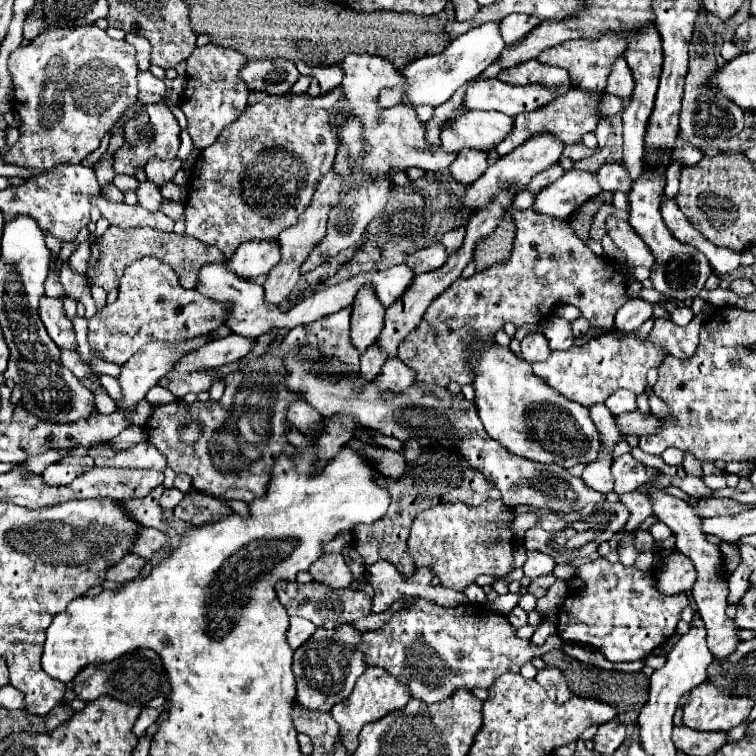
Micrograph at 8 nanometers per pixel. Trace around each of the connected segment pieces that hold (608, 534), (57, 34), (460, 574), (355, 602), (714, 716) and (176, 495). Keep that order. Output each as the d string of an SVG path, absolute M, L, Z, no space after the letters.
M618 501L616 503L616 511L614 513L606 513L602 509L598 509L596 505L586 505L580 511L572 511L572 513L544 513L538 521L536 527L526 531L526 539L524 545L526 549L534 549L534 551L542 551L550 557L556 559L556 563L570 563L576 557L588 557L592 555L600 543L610 541L614 537L616 531L620 531L626 521L628 521L628 509Z
M96 25L86 27L50 27L40 33L28 47L10 53L8 71L14 79L14 109L22 119L20 139L4 155L6 163L32 167L34 171L54 169L64 163L80 163L88 153L96 151L104 135L118 117L136 103L138 65L132 47L126 41L114 41Z
M460 501L438 503L414 519L408 539L408 555L416 569L430 567L444 587L456 591L464 591L478 575L492 575L496 579L506 577L514 563L514 517L516 511L502 501L484 501L478 507Z
M278 581L276 595L280 603L286 607L288 615L304 617L312 621L316 627L320 625L342 625L354 619L362 619L372 613L372 597L366 595L362 589L332 589L324 583L296 583L296 581Z
M708 681L688 693L688 703L684 705L684 725L696 731L730 731L746 721L752 707L752 699L724 695L718 685Z
M174 487L172 489L164 489L164 493L160 497L160 507L164 511L172 511L182 501L182 497L184 497L184 493L178 491L178 489L174 489Z

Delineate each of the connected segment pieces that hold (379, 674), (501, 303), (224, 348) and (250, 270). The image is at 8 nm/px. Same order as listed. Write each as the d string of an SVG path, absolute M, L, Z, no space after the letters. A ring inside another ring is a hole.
M382 667L366 669L364 675L360 675L360 679L356 681L350 697L344 699L344 701L340 701L340 703L336 703L332 707L332 717L340 725L342 741L346 745L348 755L352 755L356 751L356 747L358 747L358 733L362 731L362 727L366 723L372 723L372 721L384 717L392 709L404 707L408 701L410 701L410 691L408 691L408 687L404 687L404 683L400 683L396 677L392 677Z
M508 209L508 213L516 221L516 241L512 249L512 257L506 265L492 265L490 269L482 273L474 273L470 279L458 279L454 281L442 295L438 295L426 309L420 325L400 343L398 357L412 367L418 375L416 381L424 383L426 387L446 387L450 381L456 381L460 385L466 385L472 381L472 371L468 371L466 365L466 349L474 341L490 339L498 329L504 327L504 323L512 321L516 327L526 323L540 323L542 317L548 317L554 305L570 303L576 305L582 315L590 321L592 327L610 329L614 327L614 315L616 311L628 301L626 287L628 277L624 271L608 263L604 257L594 255L584 241L580 241L574 231L566 225L566 221L552 219L548 215L540 215L532 209Z
M228 335L224 339L216 339L214 343L206 343L202 349L188 353L176 363L170 373L194 373L204 369L216 369L226 363L238 361L250 353L250 347L254 345L254 339L244 339L240 335Z
M248 241L242 243L236 253L226 261L228 271L242 279L252 279L268 273L280 261L280 249L276 241Z

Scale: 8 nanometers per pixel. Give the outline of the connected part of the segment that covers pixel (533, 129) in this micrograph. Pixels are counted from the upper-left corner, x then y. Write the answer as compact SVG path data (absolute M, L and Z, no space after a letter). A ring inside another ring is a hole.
M570 89L566 95L554 99L546 107L540 107L536 111L528 111L528 113L516 115L512 131L508 133L508 137L504 141L500 141L496 145L496 151L502 157L508 151L512 151L512 147L518 147L520 143L524 143L524 139L530 139L532 135L536 135L540 131L554 131L556 137L562 139L562 143L578 143L584 133L596 129L596 123L598 123L598 111L596 111L598 103L600 103L598 97L588 95L588 93L580 91L580 89Z

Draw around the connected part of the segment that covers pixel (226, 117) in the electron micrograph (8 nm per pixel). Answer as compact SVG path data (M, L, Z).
M214 43L196 47L196 51L186 61L188 83L182 93L184 99L180 103L180 109L184 111L184 115L188 119L186 131L192 137L194 149L202 151L208 145L212 145L216 141L216 137L220 135L220 131L224 127L228 127L240 115L240 111L244 111L246 99L248 99L248 85L240 79L240 67L244 67L246 63L248 63L248 59L244 55L240 55L238 51L226 49L226 47L220 47Z

